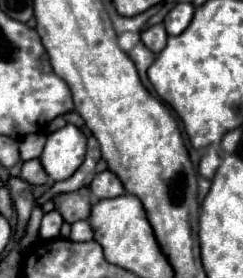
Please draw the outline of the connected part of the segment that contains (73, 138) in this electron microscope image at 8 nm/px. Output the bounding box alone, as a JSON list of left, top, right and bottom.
[40,125,86,181]

